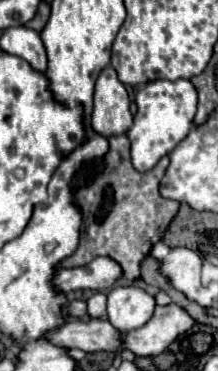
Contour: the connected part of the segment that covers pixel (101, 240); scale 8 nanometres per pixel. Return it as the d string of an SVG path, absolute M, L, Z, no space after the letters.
M127 134L111 136L109 146L111 150L105 154L103 172L75 194L75 206L83 214L81 242L69 258L59 262L59 268L85 266L97 256L109 256L121 266L123 278L133 282L139 278L143 258L149 254L151 246L163 238L167 226L177 216L179 202L167 200L159 194L159 182L169 166L167 156L163 156L155 168L143 174L131 164Z

